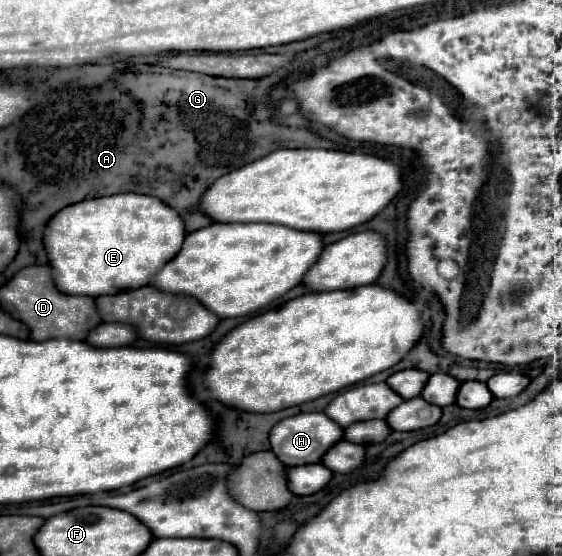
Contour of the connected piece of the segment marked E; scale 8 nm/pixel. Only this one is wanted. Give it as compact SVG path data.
M124 193L124 195L110 195L110 197L88 199L76 205L68 205L50 219L48 229L44 233L44 245L48 249L48 261L54 271L56 287L62 293L72 291L70 295L102 297L150 285L152 277L168 261L172 261L172 257L176 257L180 245L184 243L184 237L186 231L182 217L172 207L164 205L164 201L152 195Z

